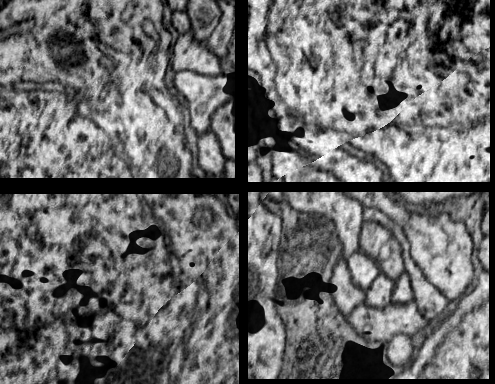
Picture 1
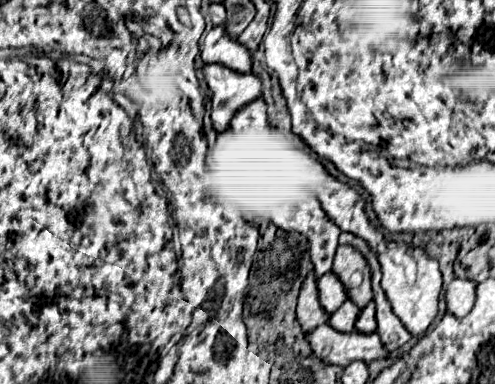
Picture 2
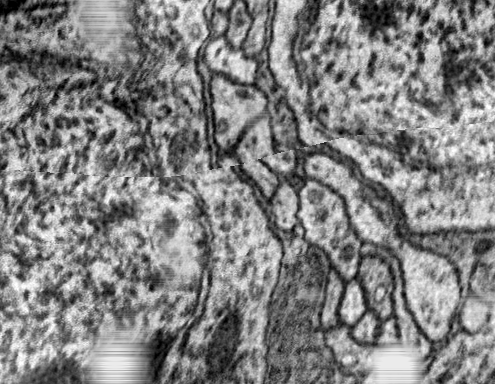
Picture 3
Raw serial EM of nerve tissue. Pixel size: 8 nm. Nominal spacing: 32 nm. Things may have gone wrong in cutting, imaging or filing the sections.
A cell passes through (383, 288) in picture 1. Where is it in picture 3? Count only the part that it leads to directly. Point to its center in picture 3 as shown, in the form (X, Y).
(365, 331)

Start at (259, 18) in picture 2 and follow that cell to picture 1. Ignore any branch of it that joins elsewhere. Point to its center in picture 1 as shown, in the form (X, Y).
(220, 39)

